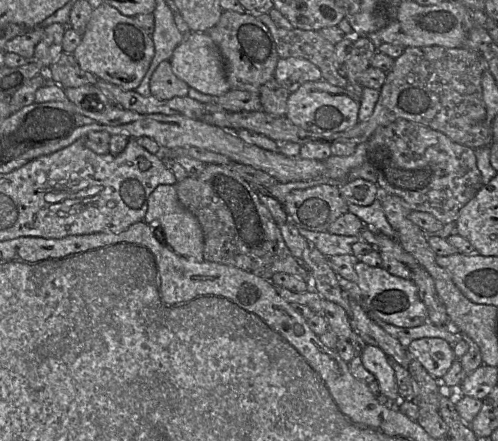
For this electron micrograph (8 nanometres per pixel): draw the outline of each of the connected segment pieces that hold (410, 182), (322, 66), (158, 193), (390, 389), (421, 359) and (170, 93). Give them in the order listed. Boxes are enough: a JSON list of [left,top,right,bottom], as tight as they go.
[[366,119,482,224],[257,14,347,87],[143,184,204,262],[360,344,400,404],[404,337,456,379],[150,61,189,100]]

